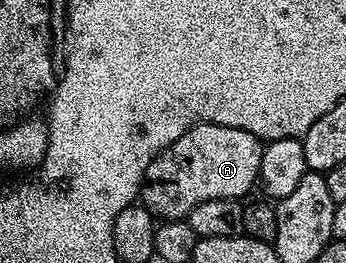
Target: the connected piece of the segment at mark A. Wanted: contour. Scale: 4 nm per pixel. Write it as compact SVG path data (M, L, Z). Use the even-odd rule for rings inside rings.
M201 122L193 126L179 140L175 140L163 153L154 160L145 173L145 183L141 185L140 205L146 206L157 220L188 219L191 208L195 204L203 204L203 200L219 200L220 198L244 199L249 189L258 185L259 164L263 143L251 132L243 132L239 128L227 128L214 122Z

